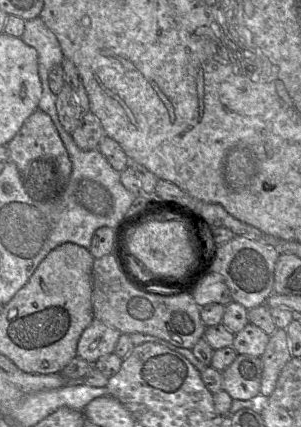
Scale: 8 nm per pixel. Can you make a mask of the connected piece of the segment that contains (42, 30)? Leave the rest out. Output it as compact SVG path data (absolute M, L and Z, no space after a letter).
M40 17L26 20L21 39L38 53L38 72L43 87L47 87L51 68L62 63L64 55L55 34Z

